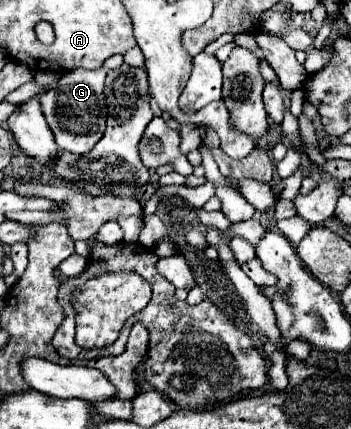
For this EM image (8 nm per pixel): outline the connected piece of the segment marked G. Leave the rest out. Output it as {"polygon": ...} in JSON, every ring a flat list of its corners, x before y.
{"polygon":[[102,66,100,70,76,68,68,74,64,74,62,80,58,80,56,88,52,88,40,96,42,112,50,124,50,130,54,132,56,144,62,150,82,156,82,154,88,154,96,146,96,142,104,136,106,118,108,118,106,98,102,92,106,72,108,72,106,66]]}

